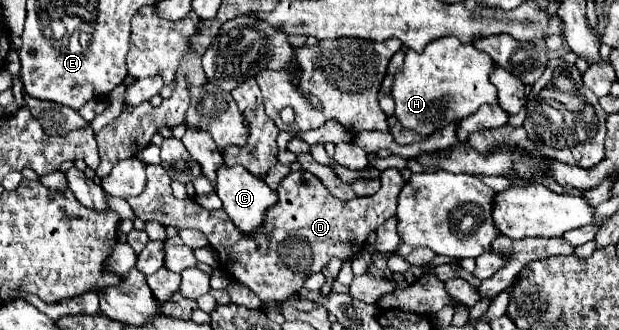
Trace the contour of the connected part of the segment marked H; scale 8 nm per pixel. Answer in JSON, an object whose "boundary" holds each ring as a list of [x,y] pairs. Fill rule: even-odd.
{"boundary":[[[453,36],[431,41],[421,53],[409,49],[391,91],[395,115],[405,129],[431,135],[449,123],[473,115],[481,105],[497,103],[495,85],[489,81],[491,71],[495,71],[495,61],[487,53],[479,51],[475,45],[459,43]]]}

